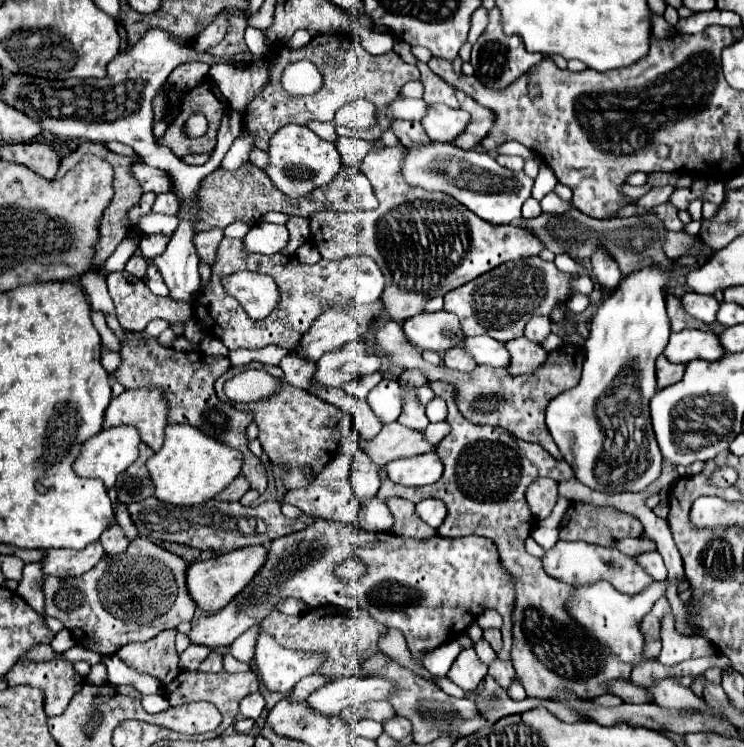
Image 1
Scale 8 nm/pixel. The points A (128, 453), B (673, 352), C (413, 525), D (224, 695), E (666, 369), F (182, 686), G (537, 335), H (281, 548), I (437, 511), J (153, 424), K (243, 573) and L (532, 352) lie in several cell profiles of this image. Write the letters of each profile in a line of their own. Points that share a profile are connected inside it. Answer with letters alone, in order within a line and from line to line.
A
B
C
D F
E
G
H
I
J
K
L

